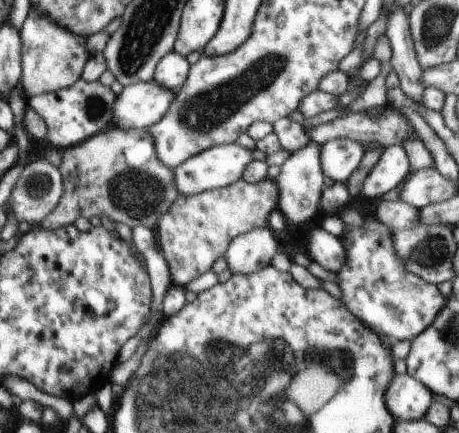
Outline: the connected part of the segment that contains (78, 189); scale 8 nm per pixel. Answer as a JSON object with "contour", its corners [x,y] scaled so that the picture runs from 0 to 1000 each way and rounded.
{"contour":[[[242,291],[133,353],[129,393],[142,420],[139,439],[124,476],[85,520],[96,529],[126,529],[159,520],[176,501],[194,508],[224,494],[285,529],[316,520],[338,531],[346,501],[366,487],[390,450],[377,390],[344,367],[322,300],[272,300]]]}

